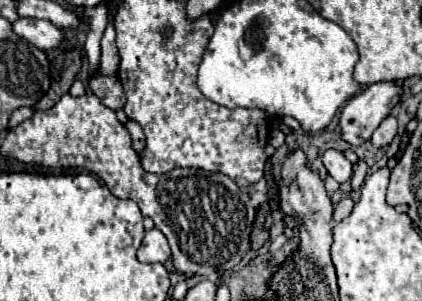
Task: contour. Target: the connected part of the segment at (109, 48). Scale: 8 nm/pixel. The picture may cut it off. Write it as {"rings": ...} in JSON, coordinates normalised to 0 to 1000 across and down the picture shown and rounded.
{"rings":[[[263,66],[239,133],[239,246],[273,246],[282,226],[282,179],[277,179],[273,126],[277,126],[273,73]]]}

